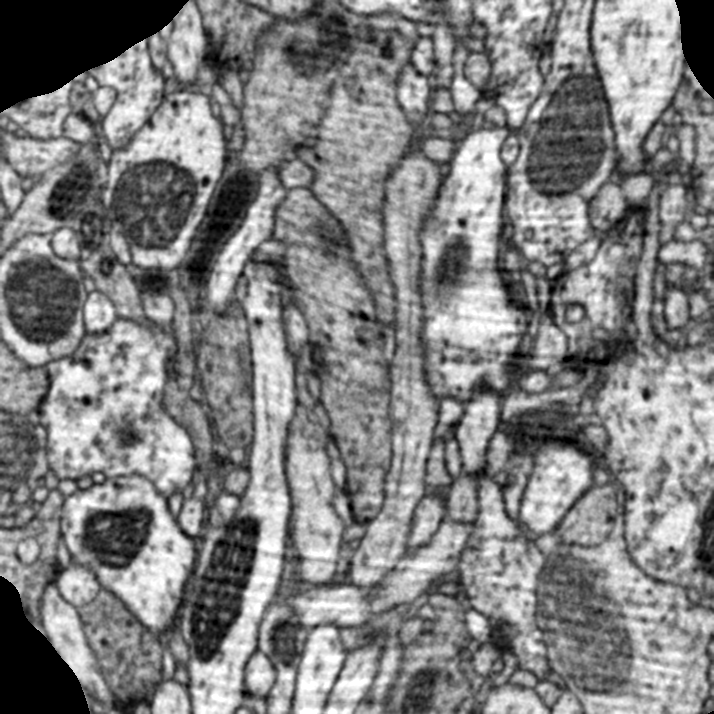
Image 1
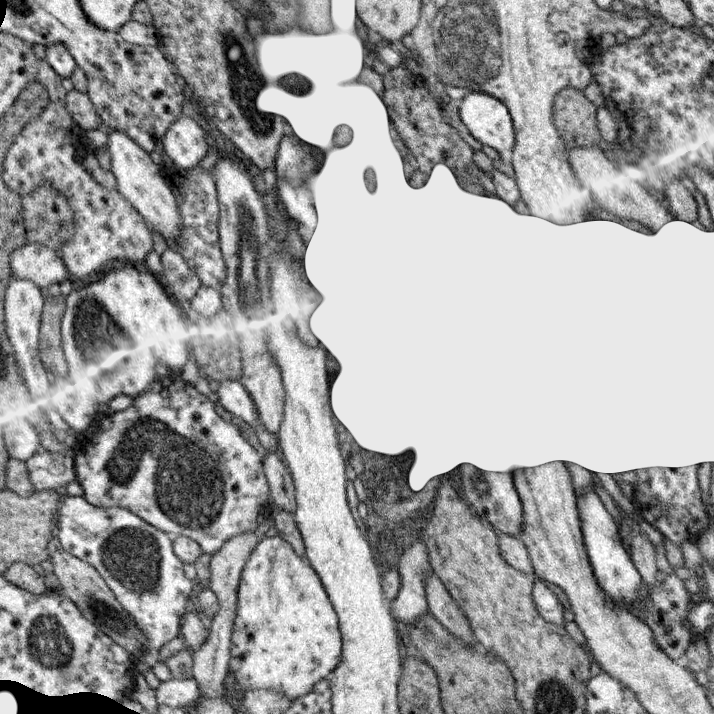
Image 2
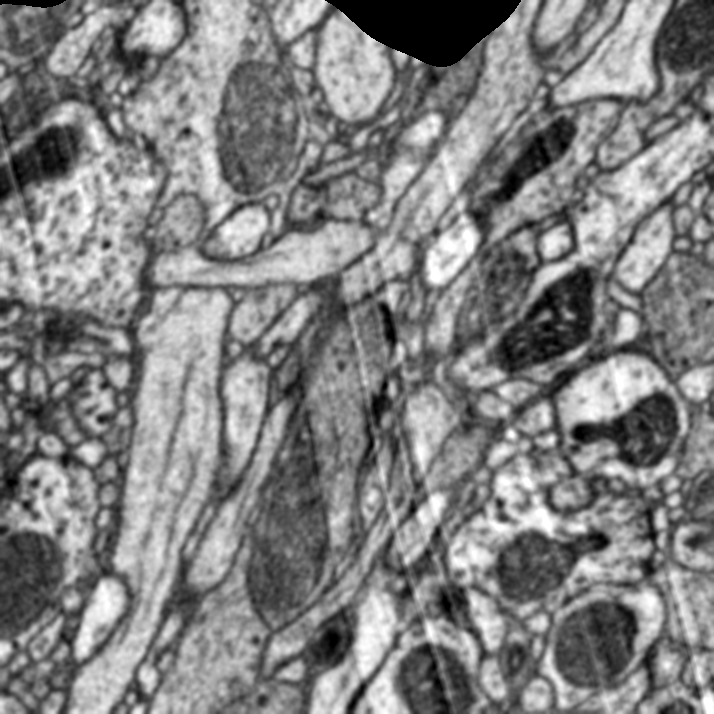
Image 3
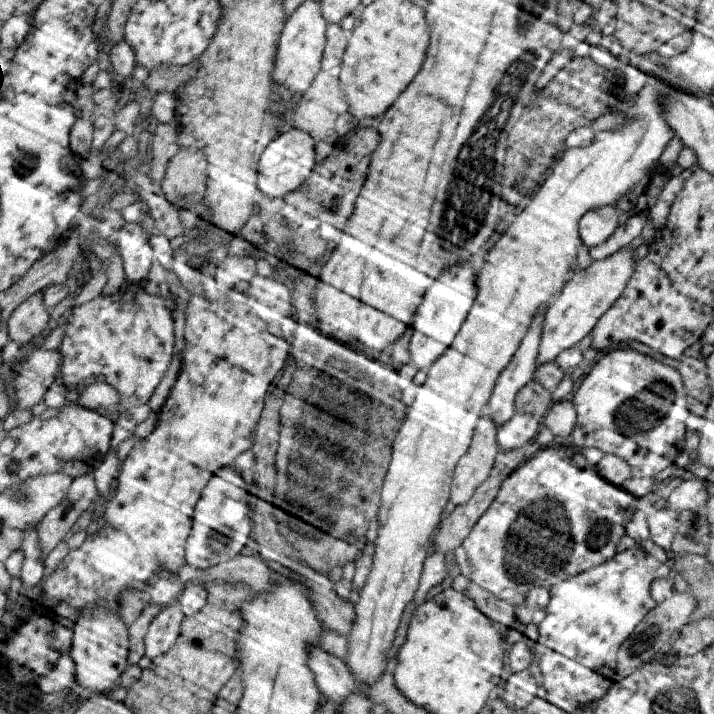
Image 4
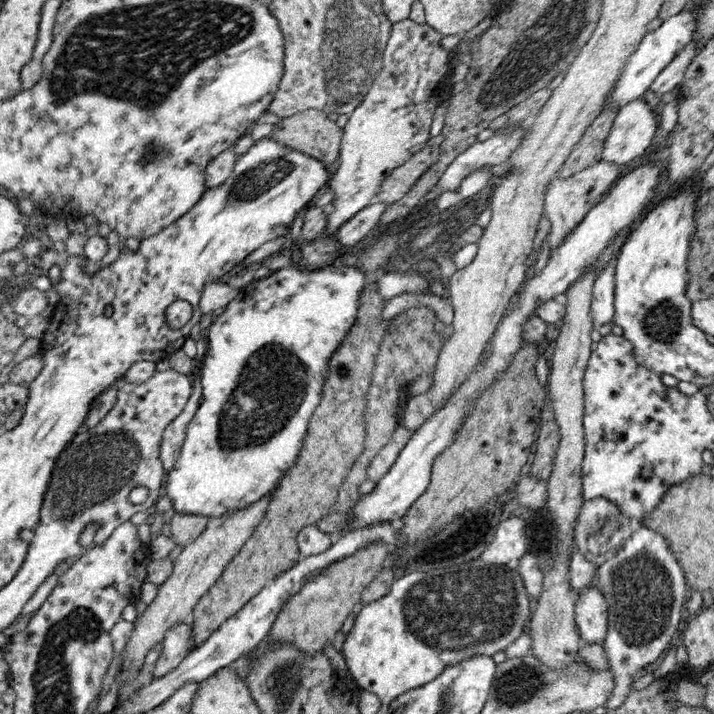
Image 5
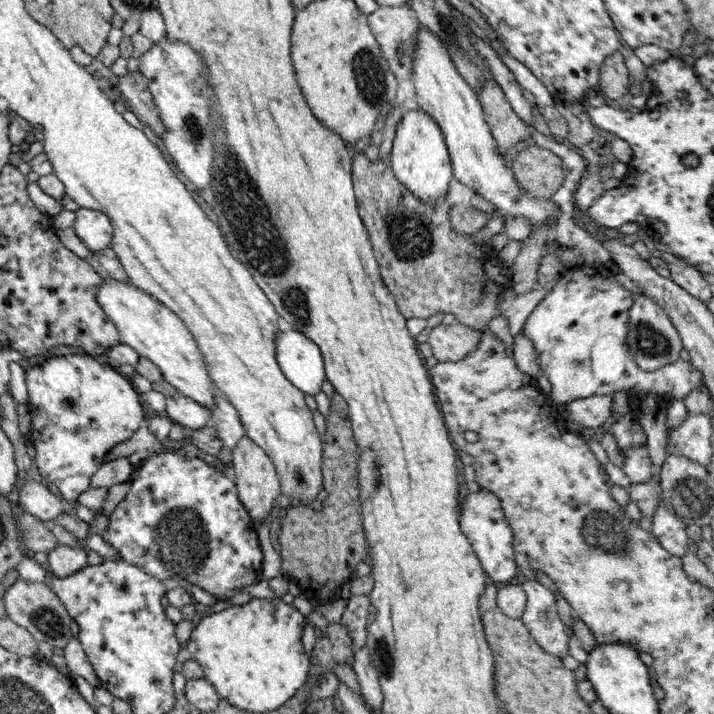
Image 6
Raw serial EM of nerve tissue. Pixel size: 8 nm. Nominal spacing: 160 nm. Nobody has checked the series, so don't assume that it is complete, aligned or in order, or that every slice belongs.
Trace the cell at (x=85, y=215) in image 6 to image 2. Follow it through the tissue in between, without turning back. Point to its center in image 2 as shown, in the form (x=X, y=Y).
(x=186, y=144)

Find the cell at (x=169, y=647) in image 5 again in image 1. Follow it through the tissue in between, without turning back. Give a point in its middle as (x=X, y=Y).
(x=411, y=89)

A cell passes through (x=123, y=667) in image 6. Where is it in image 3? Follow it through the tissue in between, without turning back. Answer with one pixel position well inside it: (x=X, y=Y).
(x=600, y=637)

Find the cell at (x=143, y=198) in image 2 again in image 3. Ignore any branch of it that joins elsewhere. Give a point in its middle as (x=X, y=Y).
(x=651, y=244)

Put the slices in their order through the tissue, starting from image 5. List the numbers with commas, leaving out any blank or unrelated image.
5, 1, 3, 2, 4, 6

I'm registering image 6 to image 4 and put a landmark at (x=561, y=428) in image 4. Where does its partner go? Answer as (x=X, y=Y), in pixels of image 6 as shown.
(x=154, y=421)

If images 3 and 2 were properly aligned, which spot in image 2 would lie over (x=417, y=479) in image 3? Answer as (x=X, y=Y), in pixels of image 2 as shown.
(x=275, y=393)

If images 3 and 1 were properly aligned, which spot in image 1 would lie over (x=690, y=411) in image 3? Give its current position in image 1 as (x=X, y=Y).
(x=76, y=562)

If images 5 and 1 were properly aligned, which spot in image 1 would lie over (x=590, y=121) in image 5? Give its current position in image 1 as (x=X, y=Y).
(x=309, y=684)

